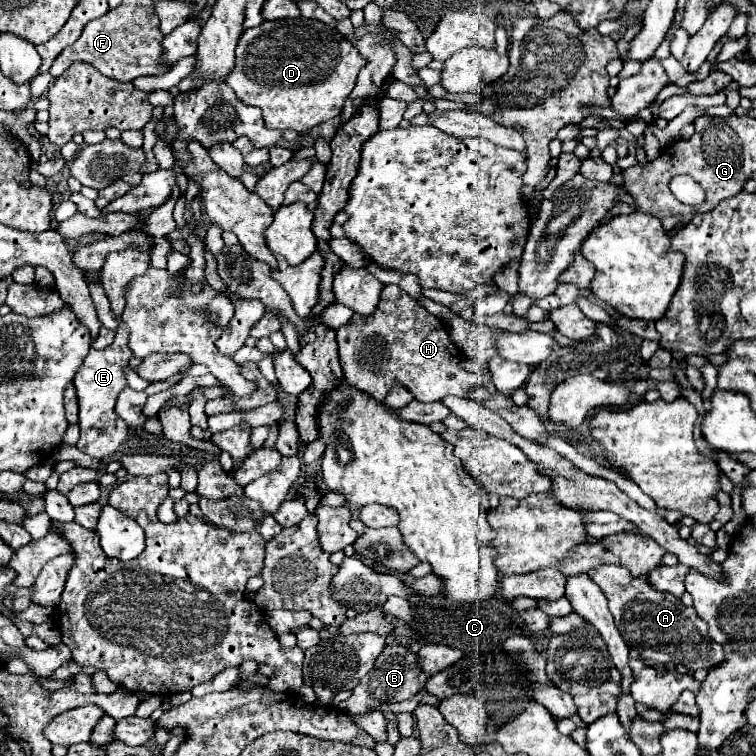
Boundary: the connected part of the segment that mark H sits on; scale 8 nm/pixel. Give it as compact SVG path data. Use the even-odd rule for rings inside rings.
M386 285L380 295L380 305L372 317L360 317L354 315L346 325L342 325L336 331L336 341L338 341L338 353L342 359L342 369L344 377L348 379L350 385L360 387L360 391L370 393L372 397L384 401L388 389L400 381L406 385L416 399L420 401L442 401L448 395L470 399L472 393L472 371L466 371L462 363L462 351L456 347L446 323L434 315L430 315L418 301L408 297L398 285Z

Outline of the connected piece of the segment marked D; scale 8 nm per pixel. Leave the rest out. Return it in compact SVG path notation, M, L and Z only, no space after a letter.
M280 19L264 21L258 27L246 29L236 47L236 61L232 73L228 73L226 83L234 89L240 101L256 105L262 109L268 129L294 129L298 133L310 131L322 121L328 121L342 113L344 99L356 85L358 71L366 65L364 57L352 47L352 43L340 35L334 27L312 19Z

